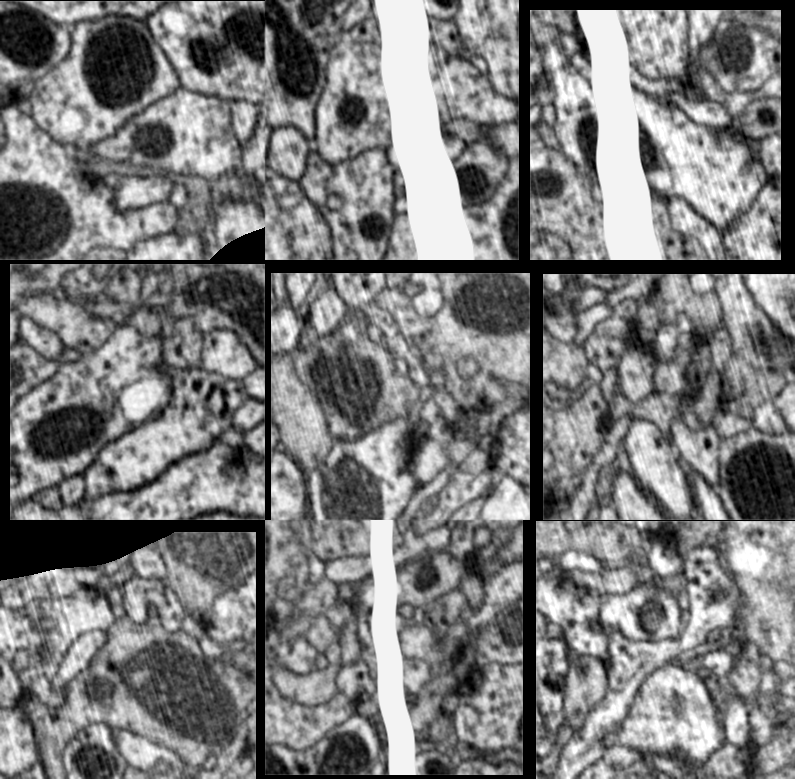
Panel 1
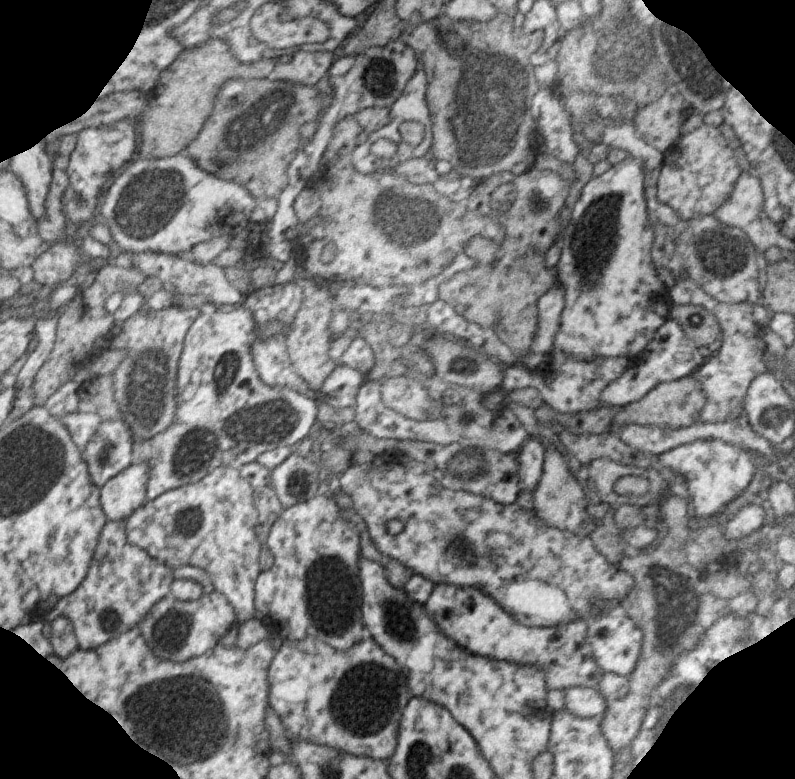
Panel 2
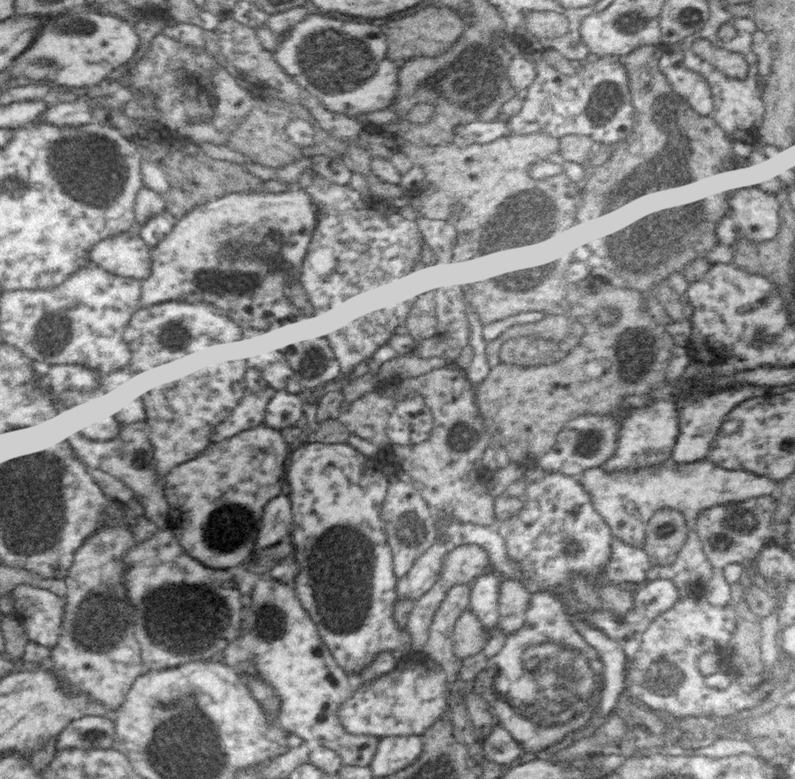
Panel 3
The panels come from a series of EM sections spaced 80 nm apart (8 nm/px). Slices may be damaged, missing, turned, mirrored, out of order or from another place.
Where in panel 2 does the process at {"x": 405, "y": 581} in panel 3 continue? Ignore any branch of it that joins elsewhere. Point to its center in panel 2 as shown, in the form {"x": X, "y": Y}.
{"x": 530, "y": 462}

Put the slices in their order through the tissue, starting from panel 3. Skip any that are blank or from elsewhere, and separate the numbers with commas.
3, 1, 2

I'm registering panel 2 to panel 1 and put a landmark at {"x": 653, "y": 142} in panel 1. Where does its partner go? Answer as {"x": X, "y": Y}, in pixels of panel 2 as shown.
{"x": 605, "y": 237}

